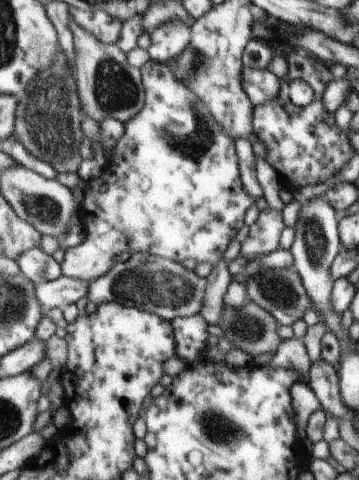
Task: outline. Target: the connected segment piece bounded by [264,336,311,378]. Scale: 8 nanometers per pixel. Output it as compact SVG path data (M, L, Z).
M293 336L290 339L284 339L280 342L274 358L264 366L294 368L304 378L306 374L309 374L311 362L310 358L308 358L304 341L298 340L296 336Z

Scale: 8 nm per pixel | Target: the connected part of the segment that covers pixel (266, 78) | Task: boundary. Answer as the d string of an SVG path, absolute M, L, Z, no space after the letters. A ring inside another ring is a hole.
M244 68L244 89L252 100L253 106L258 106L266 100L274 100L280 81L275 74L266 68L256 70L256 68Z

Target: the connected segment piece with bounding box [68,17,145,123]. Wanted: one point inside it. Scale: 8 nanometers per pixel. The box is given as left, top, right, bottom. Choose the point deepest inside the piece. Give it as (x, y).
(108, 85)

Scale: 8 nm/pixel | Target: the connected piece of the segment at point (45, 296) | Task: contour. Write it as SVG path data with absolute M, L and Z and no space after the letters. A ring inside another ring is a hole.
M63 274L56 280L35 285L34 294L37 295L38 302L45 307L46 312L52 308L63 310L68 305L74 305L81 298L88 296L88 286L92 282L94 280L80 280Z

